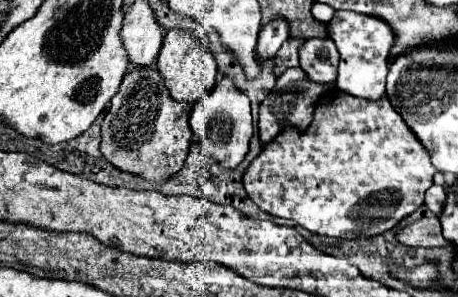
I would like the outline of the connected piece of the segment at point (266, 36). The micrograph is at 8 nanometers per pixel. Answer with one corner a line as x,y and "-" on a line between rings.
274,17
268,25
262,25
260,29
256,53
260,53
262,57
272,57
286,39
288,39
288,19

